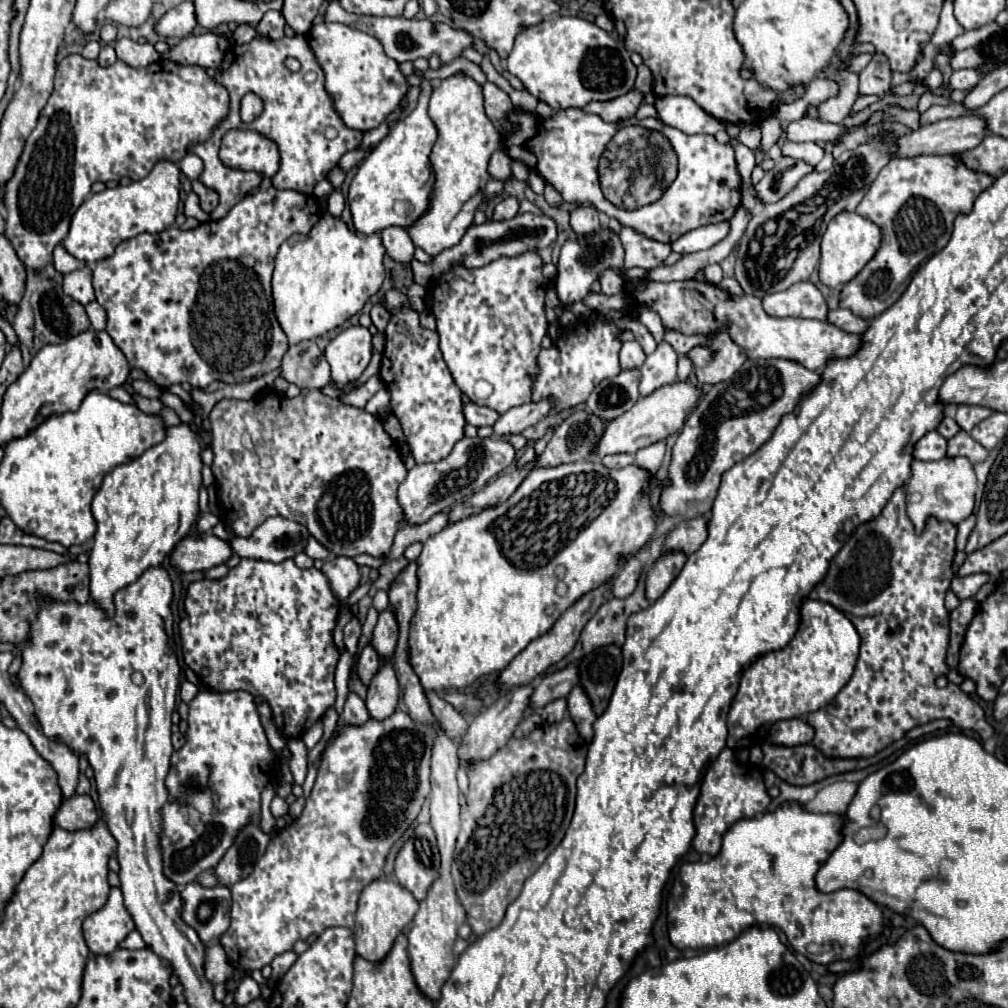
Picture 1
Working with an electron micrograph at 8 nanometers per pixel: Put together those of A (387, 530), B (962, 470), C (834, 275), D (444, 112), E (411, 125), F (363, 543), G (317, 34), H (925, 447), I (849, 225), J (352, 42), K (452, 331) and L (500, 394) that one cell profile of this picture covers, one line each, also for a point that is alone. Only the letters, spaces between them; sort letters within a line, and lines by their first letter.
A F
B
C I
D
E
G J
H
K L

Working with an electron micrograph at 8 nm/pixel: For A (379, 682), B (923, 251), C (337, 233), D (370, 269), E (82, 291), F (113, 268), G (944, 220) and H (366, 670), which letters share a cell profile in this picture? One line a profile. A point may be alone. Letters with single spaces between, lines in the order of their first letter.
A
B G
C D
E
F
H

